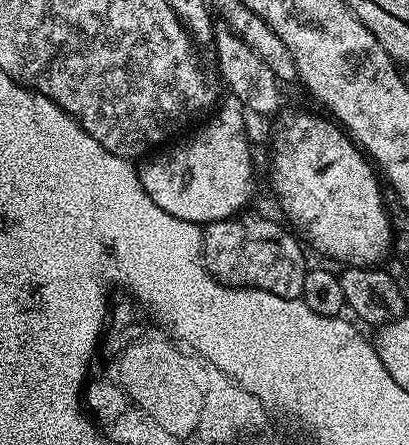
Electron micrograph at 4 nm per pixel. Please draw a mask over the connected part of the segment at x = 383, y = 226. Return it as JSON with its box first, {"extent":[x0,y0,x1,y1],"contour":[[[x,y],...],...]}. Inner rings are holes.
{"extent":[272,110,393,268],"contour":[[[304,110],[283,114],[279,115],[281,118],[280,127],[276,130],[276,151],[272,154],[272,190],[276,193],[285,216],[293,222],[291,225],[295,233],[309,247],[312,245],[318,253],[325,254],[336,262],[344,262],[340,264],[345,267],[372,268],[383,263],[380,261],[393,249],[393,233],[385,210],[382,182],[373,163],[335,121],[307,114]]]}

